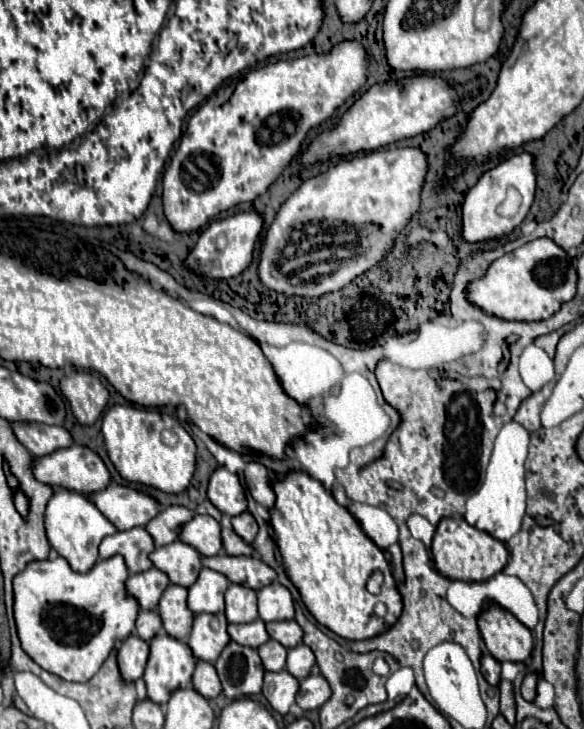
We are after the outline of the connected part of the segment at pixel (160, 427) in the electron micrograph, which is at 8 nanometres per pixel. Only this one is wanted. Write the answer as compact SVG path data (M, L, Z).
M115 404L103 416L103 438L109 460L127 482L153 486L167 494L181 494L195 472L195 442L173 416L158 409Z

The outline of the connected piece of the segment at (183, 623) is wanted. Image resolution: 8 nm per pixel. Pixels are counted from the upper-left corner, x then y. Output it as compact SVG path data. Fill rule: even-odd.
M169 584L159 600L157 612L161 616L165 632L175 640L187 642L193 626L193 612L187 608L187 588Z

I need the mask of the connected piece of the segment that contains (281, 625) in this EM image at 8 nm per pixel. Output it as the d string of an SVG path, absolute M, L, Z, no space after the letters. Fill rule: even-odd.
M281 620L281 622L267 622L265 624L269 636L283 644L285 648L293 648L303 640L303 630L295 620Z

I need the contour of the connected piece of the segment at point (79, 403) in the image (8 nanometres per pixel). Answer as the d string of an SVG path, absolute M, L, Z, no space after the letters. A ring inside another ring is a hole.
M83 370L61 378L59 388L81 426L91 426L101 416L109 400L109 392L101 384L99 376Z

